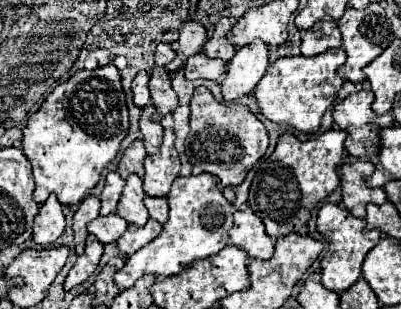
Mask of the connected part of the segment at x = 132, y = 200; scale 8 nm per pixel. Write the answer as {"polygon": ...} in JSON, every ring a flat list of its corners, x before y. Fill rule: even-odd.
{"polygon":[[131,174,123,188,123,194,121,194,121,200,117,206,117,214,121,218,125,218,129,224,145,226,145,222,149,220,149,214,143,204,143,198,145,198,145,192,143,192,141,178,137,174]]}

